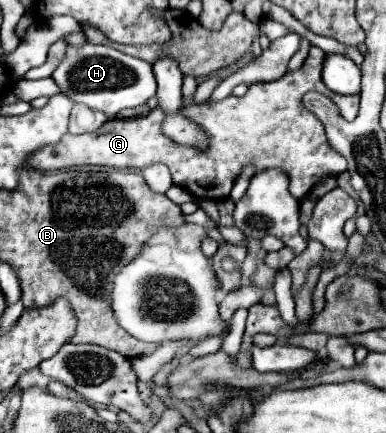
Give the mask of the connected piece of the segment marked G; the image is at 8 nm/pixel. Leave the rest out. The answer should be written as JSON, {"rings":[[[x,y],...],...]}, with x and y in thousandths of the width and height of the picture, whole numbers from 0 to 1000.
{"rings":[[[803,109],[798,136],[762,169],[741,169],[736,178],[725,178],[715,187],[668,187],[627,224],[596,219],[570,238],[487,242],[477,252],[482,270],[508,279],[508,286],[518,289],[539,312],[539,335],[544,339],[528,353],[513,349],[513,344],[497,344],[497,339],[461,335],[446,321],[435,321],[415,298],[425,261],[404,247],[378,270],[275,279],[244,307],[212,307],[212,312],[171,307],[155,321],[155,330],[124,335],[124,339],[109,339],[104,349],[93,349],[73,367],[73,381],[88,386],[88,390],[104,390],[104,395],[150,395],[150,390],[171,390],[171,386],[192,386],[192,381],[280,381],[280,386],[301,386],[301,390],[368,390],[368,386],[383,386],[394,376],[425,376],[425,381],[435,381],[440,400],[446,400],[451,427],[487,432],[487,441],[503,446],[503,455],[513,455],[513,460],[554,460],[554,464],[591,455],[611,409],[627,400],[632,386],[653,381],[663,395],[684,395],[684,390],[725,390],[725,395],[736,395],[746,404],[746,413],[751,413],[751,446],[767,460],[782,460],[782,455],[793,455],[793,446],[803,446],[803,436],[819,427],[819,418],[829,418],[829,409],[881,404],[881,400],[896,395],[891,363],[855,344],[855,330],[850,330],[845,307],[839,307],[839,289],[829,284],[829,275],[813,261],[803,261],[782,242],[782,224],[798,210],[829,210],[834,219],[845,219],[850,229],[865,233],[865,242],[881,252],[881,266],[896,279],[912,279],[922,270],[927,233],[933,233],[927,219],[870,219],[865,210],[855,210],[839,196],[839,187],[834,187],[834,150],[839,150],[839,141],[845,141],[845,122],[834,113],[824,113],[824,109]]]}

